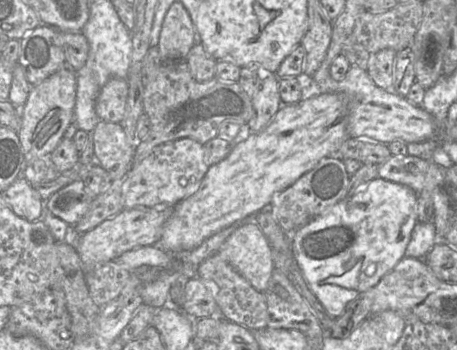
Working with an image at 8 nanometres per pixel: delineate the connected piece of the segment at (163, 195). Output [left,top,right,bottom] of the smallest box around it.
[122,138,209,208]

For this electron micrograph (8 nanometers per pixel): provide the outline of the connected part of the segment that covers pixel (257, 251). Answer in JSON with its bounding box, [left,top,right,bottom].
[218,223,274,292]

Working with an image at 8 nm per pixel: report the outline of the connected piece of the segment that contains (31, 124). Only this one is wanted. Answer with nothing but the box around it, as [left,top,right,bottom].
[18,68,76,163]

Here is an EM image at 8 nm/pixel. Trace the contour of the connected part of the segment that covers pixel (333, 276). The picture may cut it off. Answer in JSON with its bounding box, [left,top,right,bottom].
[291,178,417,317]

